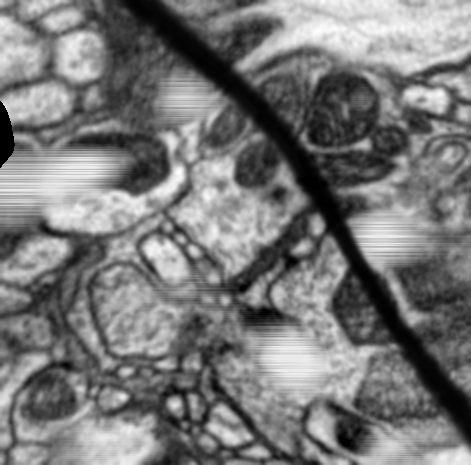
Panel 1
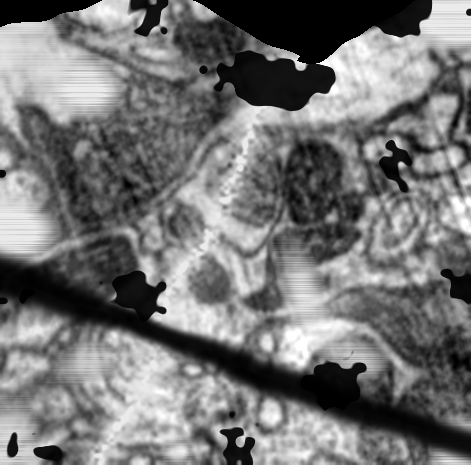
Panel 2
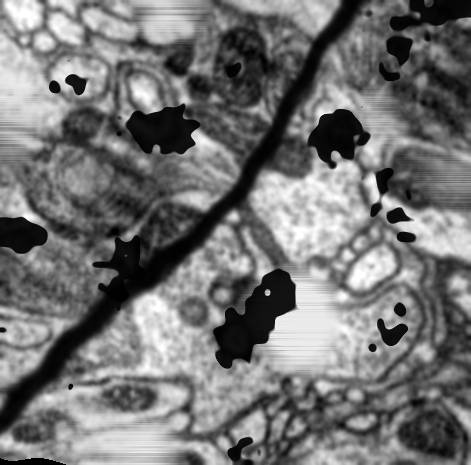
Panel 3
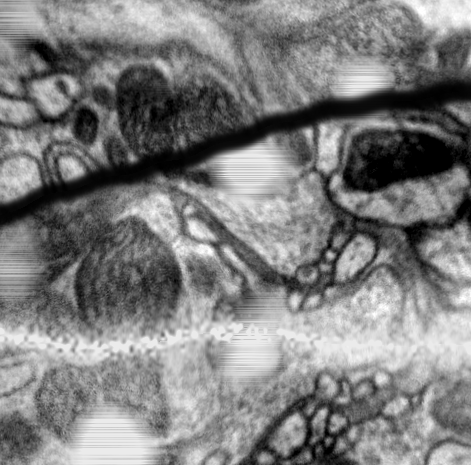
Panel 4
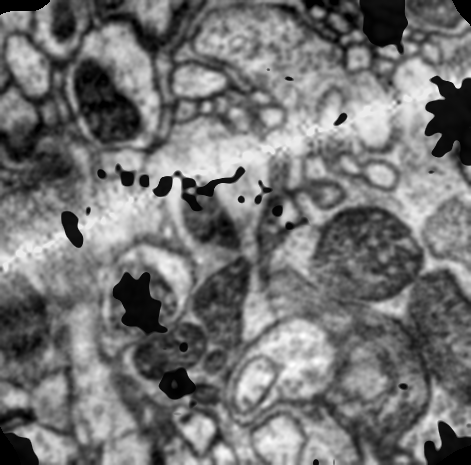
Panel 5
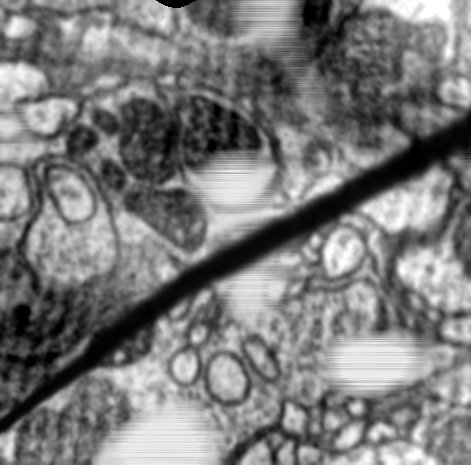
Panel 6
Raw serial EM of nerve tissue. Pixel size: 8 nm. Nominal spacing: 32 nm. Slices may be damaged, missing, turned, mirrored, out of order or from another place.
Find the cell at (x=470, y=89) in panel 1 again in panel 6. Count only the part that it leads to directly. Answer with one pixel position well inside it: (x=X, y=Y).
(x=4, y=82)

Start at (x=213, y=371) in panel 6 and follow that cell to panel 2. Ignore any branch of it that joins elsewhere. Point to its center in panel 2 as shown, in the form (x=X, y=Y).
(x=270, y=414)

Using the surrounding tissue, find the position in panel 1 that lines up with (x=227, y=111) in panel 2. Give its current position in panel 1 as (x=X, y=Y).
(x=243, y=50)

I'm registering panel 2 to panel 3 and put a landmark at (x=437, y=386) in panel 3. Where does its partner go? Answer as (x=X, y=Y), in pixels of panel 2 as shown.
(x=75, y=420)

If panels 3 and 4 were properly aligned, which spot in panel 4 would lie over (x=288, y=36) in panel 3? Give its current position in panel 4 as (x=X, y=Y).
(x=189, y=66)

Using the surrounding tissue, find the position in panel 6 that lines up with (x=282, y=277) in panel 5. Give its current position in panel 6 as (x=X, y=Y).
(x=154, y=273)

